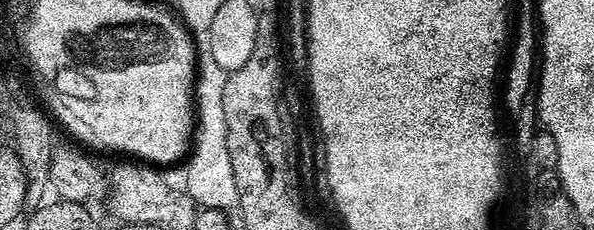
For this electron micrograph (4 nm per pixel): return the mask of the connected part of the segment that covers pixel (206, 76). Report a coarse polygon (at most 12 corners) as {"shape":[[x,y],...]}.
{"shape":[[208,26],[192,28],[195,134],[183,187],[202,208],[237,201]]}

